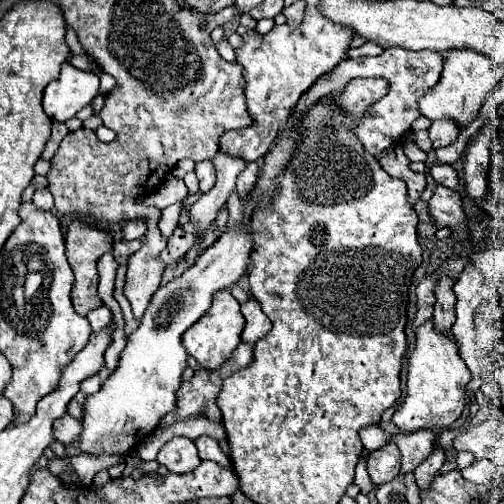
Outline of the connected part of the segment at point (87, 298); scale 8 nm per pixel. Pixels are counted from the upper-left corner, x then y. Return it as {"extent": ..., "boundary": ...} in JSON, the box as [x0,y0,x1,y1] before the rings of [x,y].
{"extent":[66,219,112,315],"boundary":[[[74,219],[68,225],[68,233],[66,233],[66,257],[68,263],[74,271],[74,285],[72,285],[72,303],[78,315],[86,315],[88,311],[96,309],[102,305],[102,299],[98,297],[96,289],[98,289],[98,269],[96,269],[96,261],[106,253],[112,251],[112,237],[96,227],[88,227],[84,223],[80,223],[78,219]]]}

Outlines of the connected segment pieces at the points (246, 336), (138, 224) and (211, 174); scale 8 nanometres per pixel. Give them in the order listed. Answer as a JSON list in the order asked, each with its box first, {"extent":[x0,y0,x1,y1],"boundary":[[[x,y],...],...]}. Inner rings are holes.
[{"extent":[242,299,272,343],"boundary":[[[250,299],[242,305],[242,315],[246,319],[246,327],[242,331],[242,341],[244,343],[256,343],[262,337],[266,337],[266,333],[272,329],[270,319],[264,315],[260,303],[254,301],[254,299]]]},{"extent":[122,221,146,241],"boundary":[[[126,221],[122,225],[122,239],[124,241],[132,241],[132,239],[140,239],[146,233],[146,225],[144,221]]]},{"extent":[194,161,216,193],"boundary":[[[198,161],[194,173],[196,173],[198,181],[200,181],[200,193],[210,191],[212,183],[216,181],[216,169],[214,169],[214,165],[210,161]]]}]

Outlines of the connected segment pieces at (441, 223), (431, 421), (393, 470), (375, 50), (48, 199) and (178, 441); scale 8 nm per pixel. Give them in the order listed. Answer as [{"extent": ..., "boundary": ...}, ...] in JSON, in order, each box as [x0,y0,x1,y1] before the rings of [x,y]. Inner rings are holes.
[{"extent":[430,185,468,241],"boundary":[[[438,185],[430,199],[430,213],[438,227],[448,227],[458,233],[456,241],[468,239],[466,215],[462,211],[462,197],[456,189],[448,189]]]},{"extent":[392,321,470,433],"boundary":[[[426,321],[422,327],[418,327],[416,337],[416,347],[410,355],[406,397],[392,415],[392,423],[400,429],[400,433],[412,433],[418,429],[446,429],[462,415],[466,405],[466,385],[470,381],[470,371],[458,353],[454,337],[450,333],[446,337],[436,333],[432,321]]]},{"extent":[368,447,400,485],"boundary":[[[382,447],[378,451],[372,451],[368,457],[368,473],[374,485],[388,483],[400,473],[400,451],[398,447]]]},{"extent":[350,41,384,59],"boundary":[[[368,41],[368,43],[364,43],[364,45],[358,47],[358,49],[350,49],[350,57],[352,57],[352,59],[358,59],[358,57],[374,57],[374,55],[382,55],[382,51],[384,51],[384,49],[382,49],[380,45]]]},{"extent":[34,189,54,211],"boundary":[[[38,189],[36,193],[34,193],[34,205],[38,207],[38,209],[42,209],[42,211],[50,211],[52,207],[54,207],[54,199],[52,199],[52,195],[50,195],[50,191],[48,189]]]},{"extent":[158,437,200,473],"boundary":[[[174,437],[158,451],[158,463],[170,473],[190,473],[200,465],[200,457],[192,439]]]}]

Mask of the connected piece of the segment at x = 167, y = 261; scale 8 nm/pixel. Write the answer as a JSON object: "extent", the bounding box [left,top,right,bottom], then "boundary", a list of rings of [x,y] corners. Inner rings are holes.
{"extent":[160,227,196,267],"boundary":[[[176,227],[172,237],[168,239],[168,247],[160,253],[160,261],[164,263],[164,267],[176,267],[178,259],[186,255],[194,241],[196,237],[192,233],[186,233],[182,227]]]}

